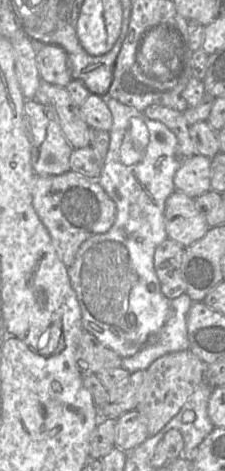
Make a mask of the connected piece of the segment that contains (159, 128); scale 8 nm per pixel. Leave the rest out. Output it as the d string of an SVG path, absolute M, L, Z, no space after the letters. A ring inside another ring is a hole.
M109 96L102 97L106 101L106 104L111 111L113 124L109 130L110 143L108 152L102 164L101 174L97 181L115 203L116 218L112 227L107 232L95 235L81 244L76 253L74 263L68 268L68 275L80 306L82 326L84 331L92 334L98 339L99 342L116 352L122 358L121 368L127 370L129 373L133 373L138 370L146 370L155 360L163 355L189 350L190 347L187 335L187 314L193 301L186 294L183 294L175 299L167 298L161 292L160 282L154 269L155 250L164 240L168 238L164 219L165 203L168 197L175 191L173 182L174 175L185 158L180 153L180 147L178 145L176 135L163 123L147 118L143 111L139 111L133 107L124 105L114 98ZM149 334L158 335L158 341L152 346L144 346Z

